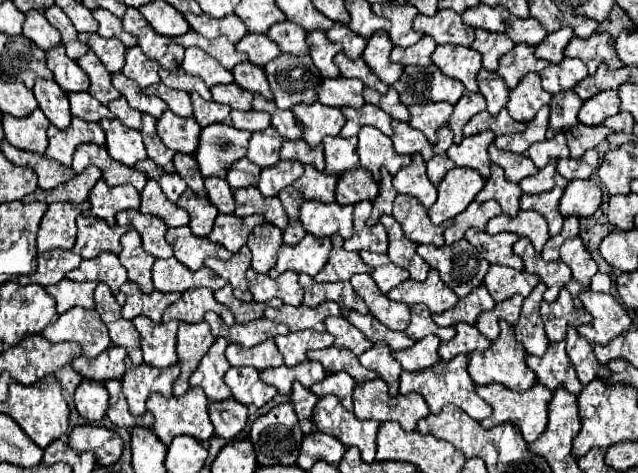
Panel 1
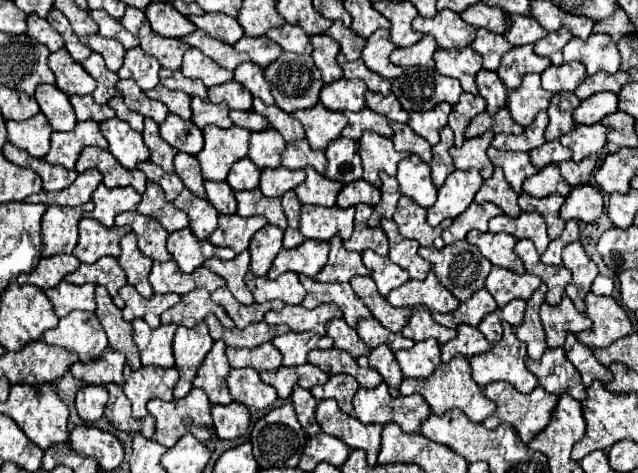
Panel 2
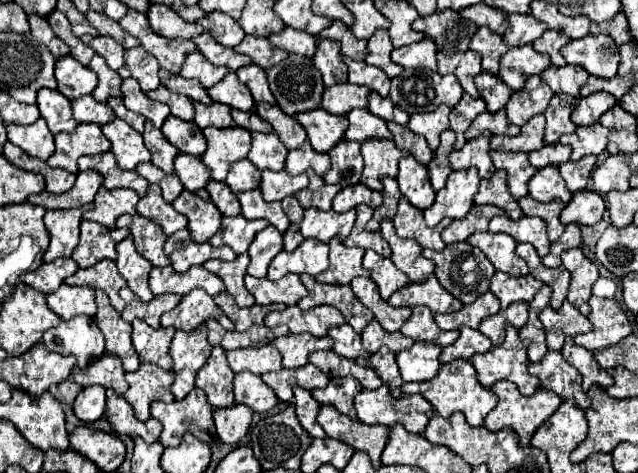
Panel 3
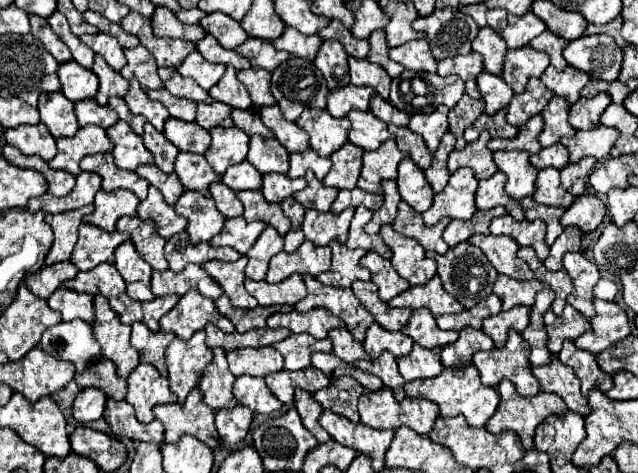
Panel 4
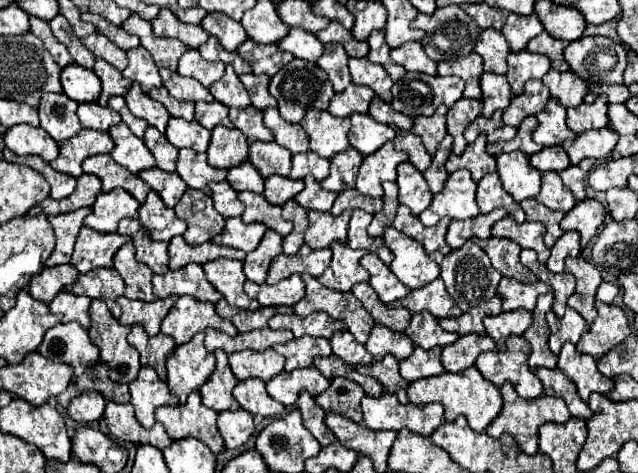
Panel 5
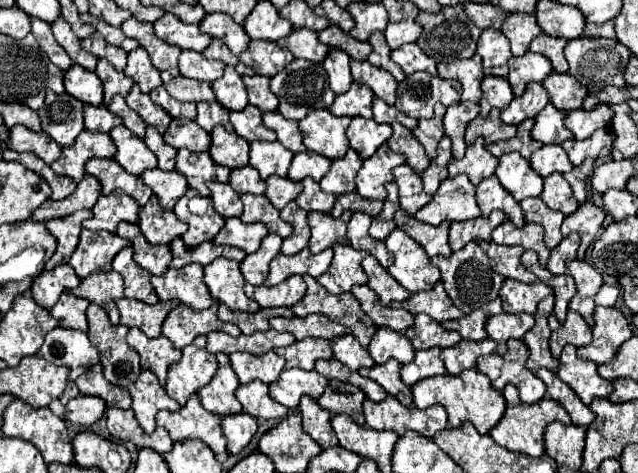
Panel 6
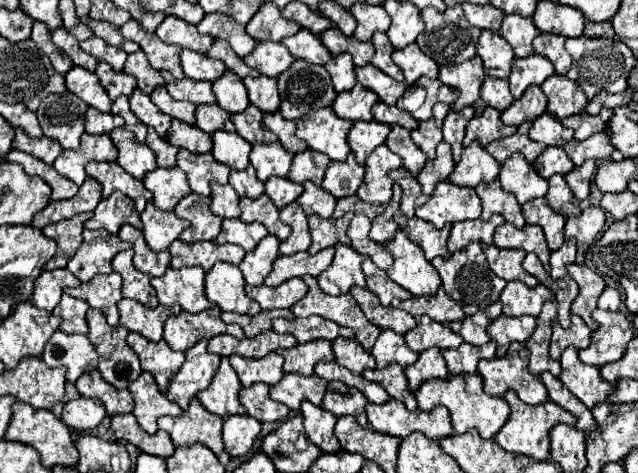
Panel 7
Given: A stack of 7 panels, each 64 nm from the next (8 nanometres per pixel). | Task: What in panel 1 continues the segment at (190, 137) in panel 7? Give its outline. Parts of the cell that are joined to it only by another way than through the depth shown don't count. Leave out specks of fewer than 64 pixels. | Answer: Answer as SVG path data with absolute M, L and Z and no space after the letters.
M166 110L164 116L158 120L156 128L158 128L160 140L168 148L184 154L194 154L198 150L200 126L192 116L182 118L182 116L176 116L172 110Z

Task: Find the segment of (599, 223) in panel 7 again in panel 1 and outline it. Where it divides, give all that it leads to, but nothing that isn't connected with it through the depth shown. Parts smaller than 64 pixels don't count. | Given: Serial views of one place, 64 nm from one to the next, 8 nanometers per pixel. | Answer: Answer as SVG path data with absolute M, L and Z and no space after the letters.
M594 180L568 182L560 200L560 214L566 216L592 216L602 204L602 190Z

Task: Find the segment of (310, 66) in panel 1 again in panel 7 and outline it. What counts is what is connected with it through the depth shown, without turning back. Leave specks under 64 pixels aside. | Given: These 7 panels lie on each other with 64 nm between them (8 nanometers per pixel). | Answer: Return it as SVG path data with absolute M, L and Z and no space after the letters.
M294 60L292 66L278 76L278 92L282 98L280 114L288 120L324 108L334 102L336 90L324 66Z

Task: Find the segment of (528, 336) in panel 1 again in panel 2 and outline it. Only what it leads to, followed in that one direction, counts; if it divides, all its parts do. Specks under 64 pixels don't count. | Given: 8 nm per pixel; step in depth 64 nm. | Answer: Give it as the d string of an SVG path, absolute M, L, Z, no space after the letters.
M542 284L532 294L532 298L526 302L528 306L526 306L526 312L524 312L524 322L516 328L516 336L518 336L518 340L528 344L528 356L532 360L540 360L542 354L548 350L544 328L542 328L542 322L538 318L538 310L546 302L546 292L548 292L548 288Z

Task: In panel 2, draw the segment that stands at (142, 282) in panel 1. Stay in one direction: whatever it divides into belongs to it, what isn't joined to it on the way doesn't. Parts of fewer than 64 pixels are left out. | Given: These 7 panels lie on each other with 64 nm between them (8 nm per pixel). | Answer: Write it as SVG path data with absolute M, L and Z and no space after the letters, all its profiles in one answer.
M130 232L120 240L122 254L118 258L120 268L126 272L128 284L134 286L144 298L152 298L152 288L148 282L148 274L152 268L152 260L148 260L136 246L136 236Z

